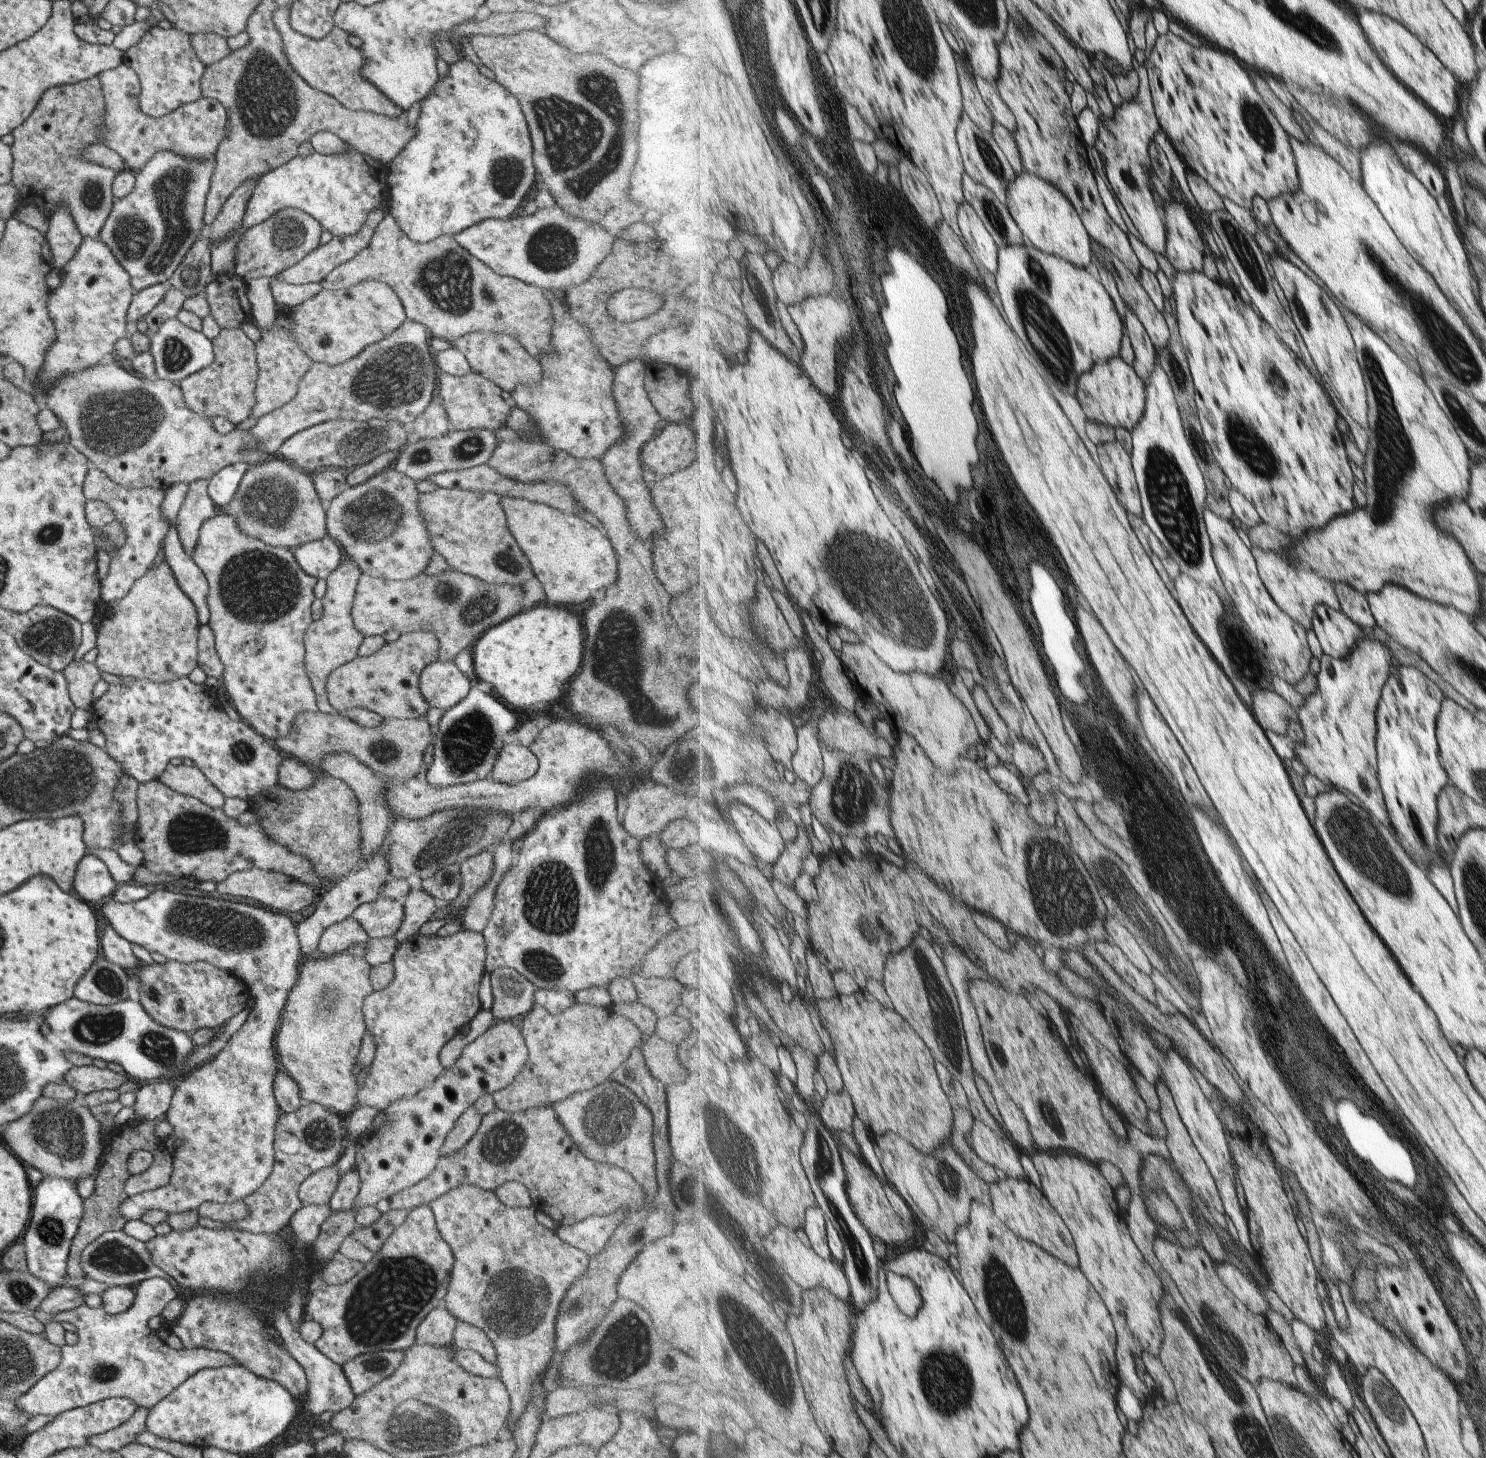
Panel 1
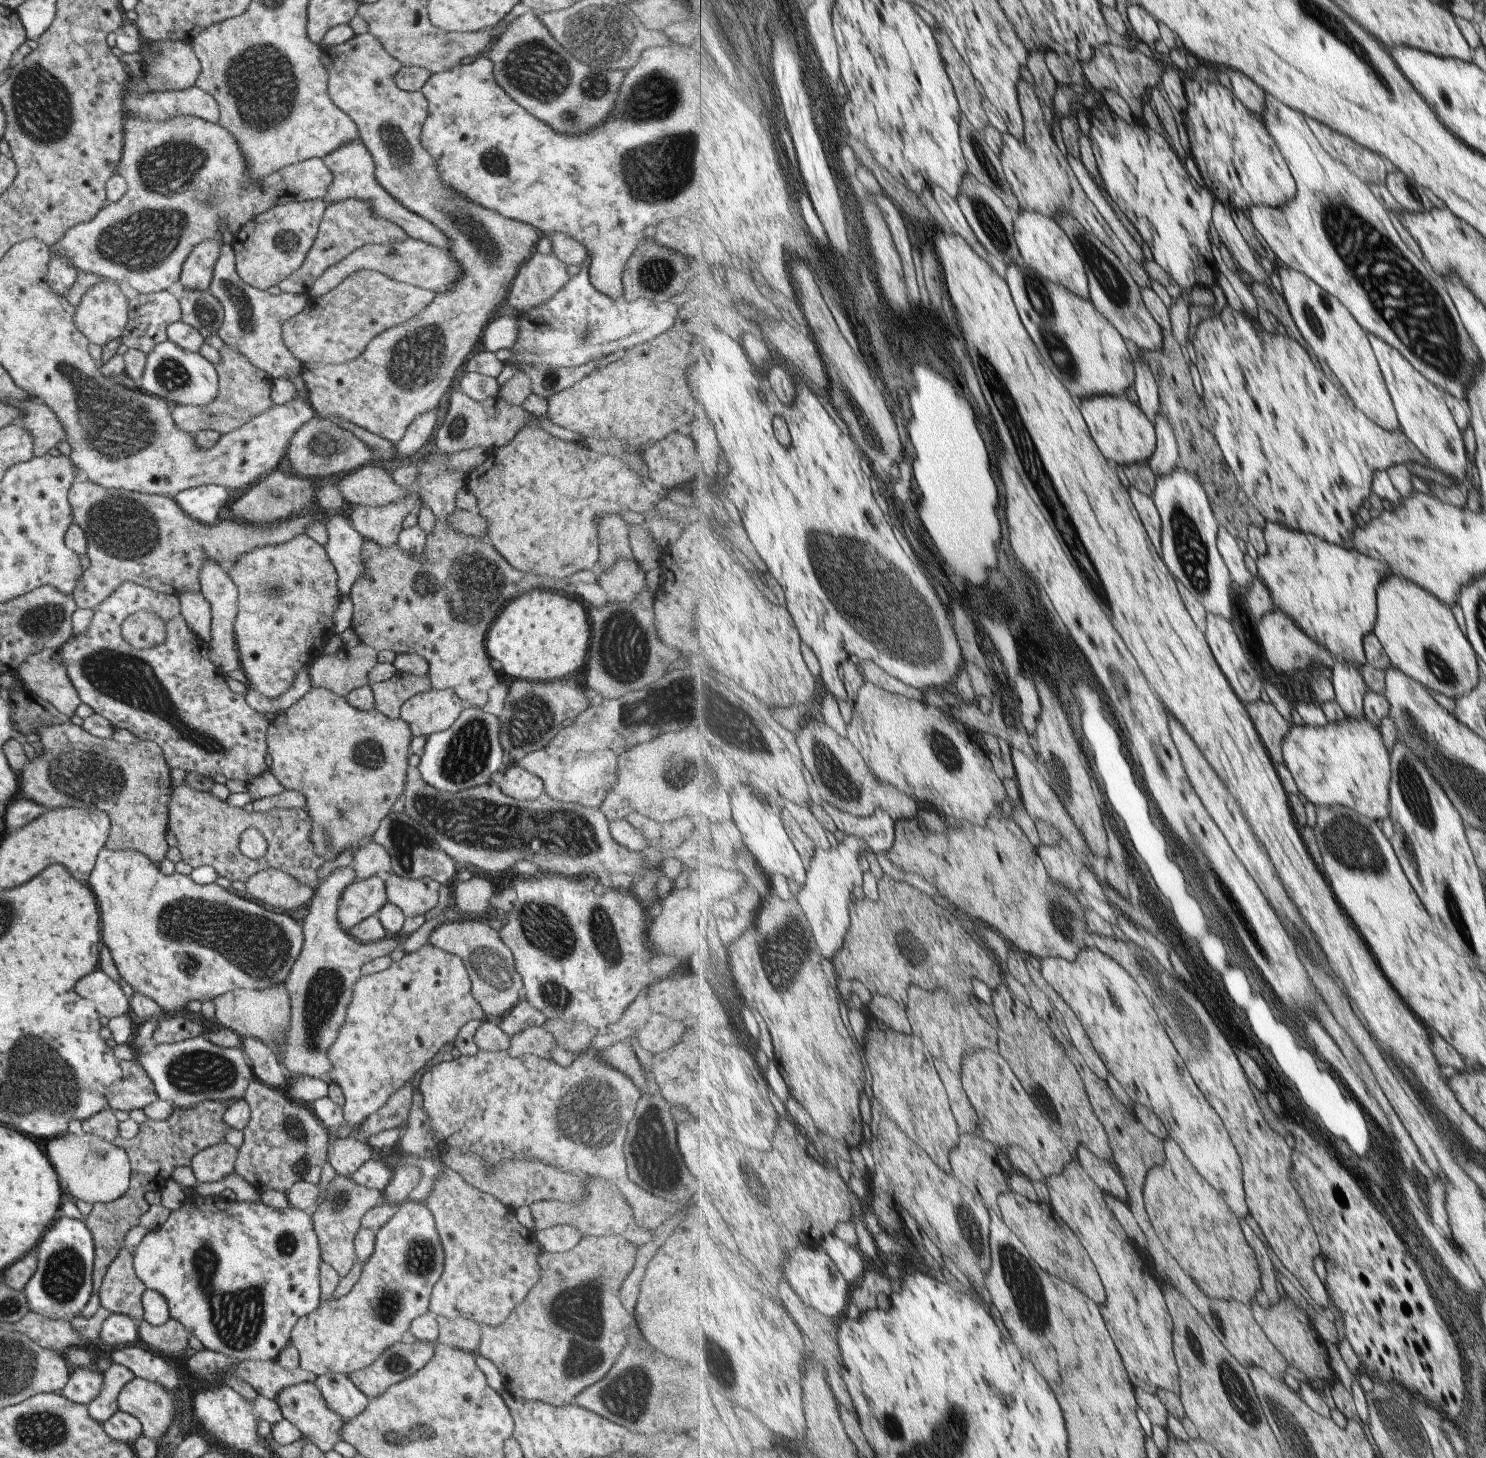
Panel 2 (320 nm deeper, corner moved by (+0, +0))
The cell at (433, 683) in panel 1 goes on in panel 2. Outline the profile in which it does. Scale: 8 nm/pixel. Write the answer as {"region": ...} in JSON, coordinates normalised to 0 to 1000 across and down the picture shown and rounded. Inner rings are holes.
{"region":[[[289,472],[274,479],[268,492],[274,496],[277,505],[287,505],[302,499],[311,486],[311,480],[303,473]]]}

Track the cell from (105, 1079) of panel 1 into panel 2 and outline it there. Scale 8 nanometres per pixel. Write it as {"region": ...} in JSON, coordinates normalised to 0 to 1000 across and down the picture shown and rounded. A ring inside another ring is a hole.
{"region":[[[92,726],[79,728],[79,731],[82,735],[82,741],[79,741],[75,746],[75,750],[72,754],[73,760],[86,763],[91,761],[96,761],[97,759],[106,753],[102,740]]]}

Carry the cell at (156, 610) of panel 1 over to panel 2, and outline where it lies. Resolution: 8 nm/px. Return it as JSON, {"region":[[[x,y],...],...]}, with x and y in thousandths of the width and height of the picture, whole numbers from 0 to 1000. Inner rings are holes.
{"region":[[[92,419],[83,423],[81,434],[90,445],[102,444],[108,442],[112,437],[110,426],[100,419]]]}

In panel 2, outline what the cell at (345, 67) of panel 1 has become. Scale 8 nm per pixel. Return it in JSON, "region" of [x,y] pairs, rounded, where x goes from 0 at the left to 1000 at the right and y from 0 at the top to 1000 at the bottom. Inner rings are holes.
{"region":[[[248,22],[241,24],[236,23],[235,27],[231,30],[218,34],[215,33],[215,35],[217,36],[217,43],[221,49],[219,60],[221,65],[222,66],[223,70],[224,70],[225,73],[227,73],[228,75],[231,77],[239,84],[241,89],[241,95],[250,107],[250,110],[252,111],[252,123],[258,128],[259,132],[261,132],[264,136],[266,136],[266,137],[268,137],[269,140],[271,140],[274,144],[281,147],[283,150],[288,151],[303,165],[301,173],[302,173],[303,176],[306,178],[306,180],[308,181],[308,189],[307,189],[306,194],[302,194],[301,198],[298,198],[298,200],[296,201],[293,200],[290,207],[289,207],[289,209],[287,209],[287,210],[286,210],[282,215],[277,217],[273,221],[258,226],[257,228],[252,230],[252,233],[250,233],[249,235],[247,235],[246,240],[244,240],[244,241],[243,241],[243,243],[240,244],[238,247],[225,250],[213,249],[203,250],[204,254],[203,255],[203,259],[205,262],[205,266],[206,267],[207,275],[209,280],[213,283],[215,285],[213,287],[229,287],[229,288],[236,289],[236,291],[238,291],[239,292],[241,292],[252,299],[256,299],[264,304],[266,304],[270,302],[273,294],[281,284],[288,282],[289,281],[294,280],[295,273],[297,273],[297,272],[299,270],[299,267],[302,266],[302,263],[303,263],[305,258],[307,258],[306,255],[308,255],[308,252],[309,252],[312,248],[314,248],[315,246],[322,240],[322,233],[326,224],[334,217],[334,213],[334,210],[336,210],[336,207],[339,206],[338,204],[340,204],[340,200],[342,200],[342,198],[343,197],[349,184],[359,174],[359,169],[364,163],[364,160],[358,155],[356,155],[353,152],[340,150],[334,145],[331,145],[330,143],[324,142],[324,141],[316,138],[314,135],[312,135],[310,132],[308,132],[306,130],[301,128],[299,126],[296,124],[296,118],[295,117],[292,110],[283,98],[283,89],[284,88],[284,85],[287,80],[287,69],[283,62],[272,62],[267,60],[265,52],[266,50],[271,46],[271,44],[268,41],[266,41],[264,38],[262,38],[262,37],[258,34],[256,29],[252,26],[252,25]]]}

